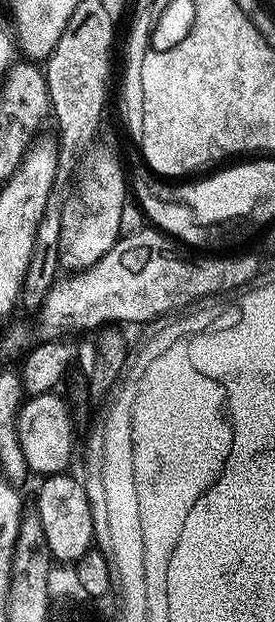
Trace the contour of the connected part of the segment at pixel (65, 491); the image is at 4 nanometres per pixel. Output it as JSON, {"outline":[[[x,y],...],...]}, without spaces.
{"outline":[[[67,472],[45,476],[41,480],[44,482],[40,485],[40,494],[34,501],[34,507],[40,516],[42,531],[53,558],[57,562],[75,563],[82,559],[82,555],[86,555],[88,549],[93,548],[92,532],[95,531],[96,525],[92,522],[94,512],[90,507],[85,482],[83,480],[75,481],[74,478],[68,476]]]}

